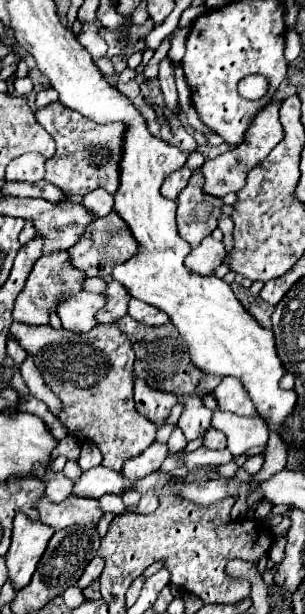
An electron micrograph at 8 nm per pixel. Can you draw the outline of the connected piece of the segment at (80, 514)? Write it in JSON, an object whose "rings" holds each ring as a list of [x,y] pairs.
{"rings":[[[70,495],[70,499],[64,499],[62,503],[52,503],[48,497],[44,497],[36,505],[42,523],[50,525],[52,529],[64,529],[68,525],[90,525],[98,523],[98,519],[102,517],[96,499],[82,499],[74,495]]]}

